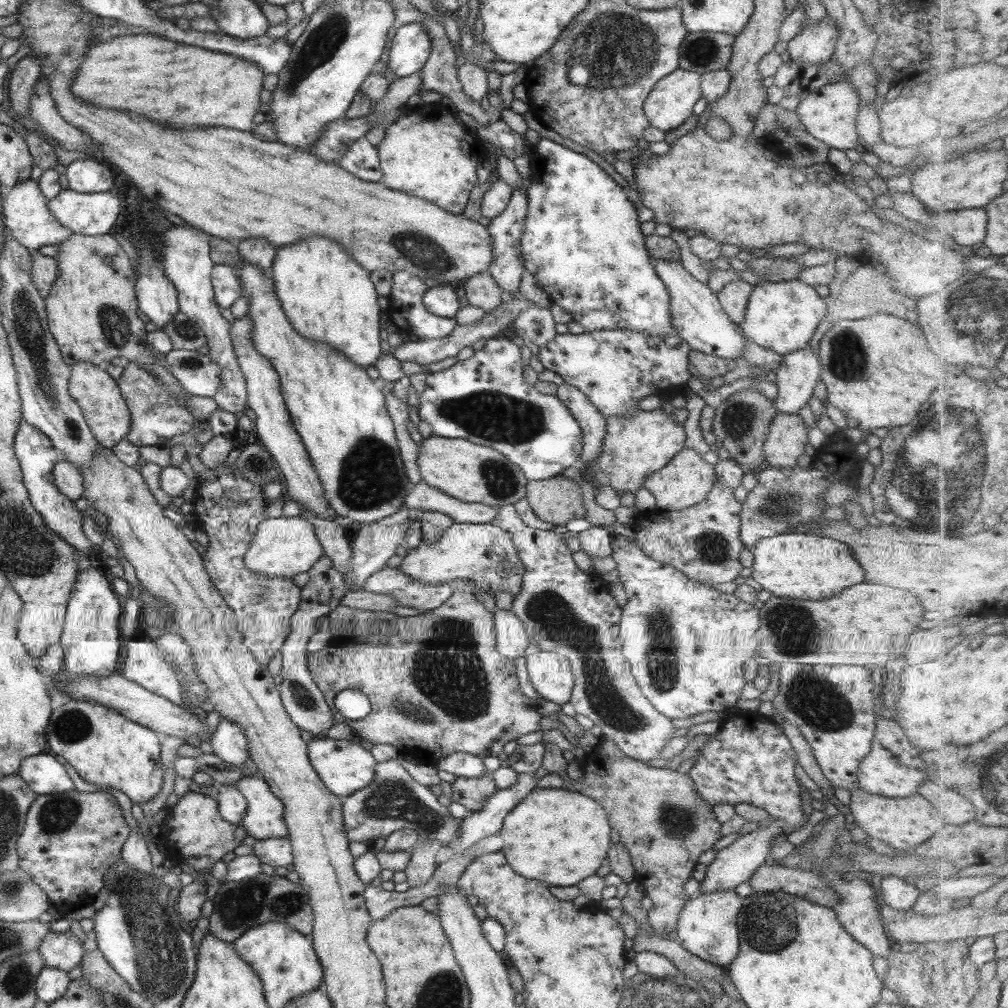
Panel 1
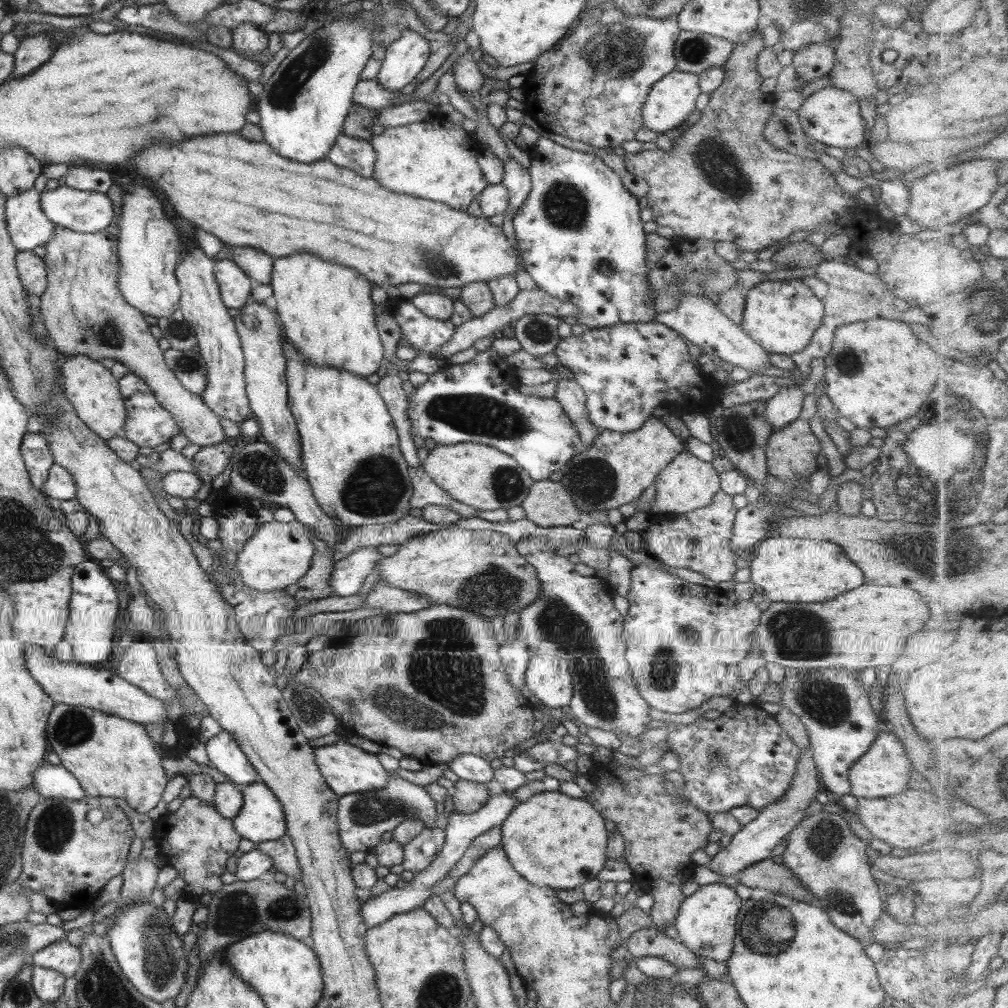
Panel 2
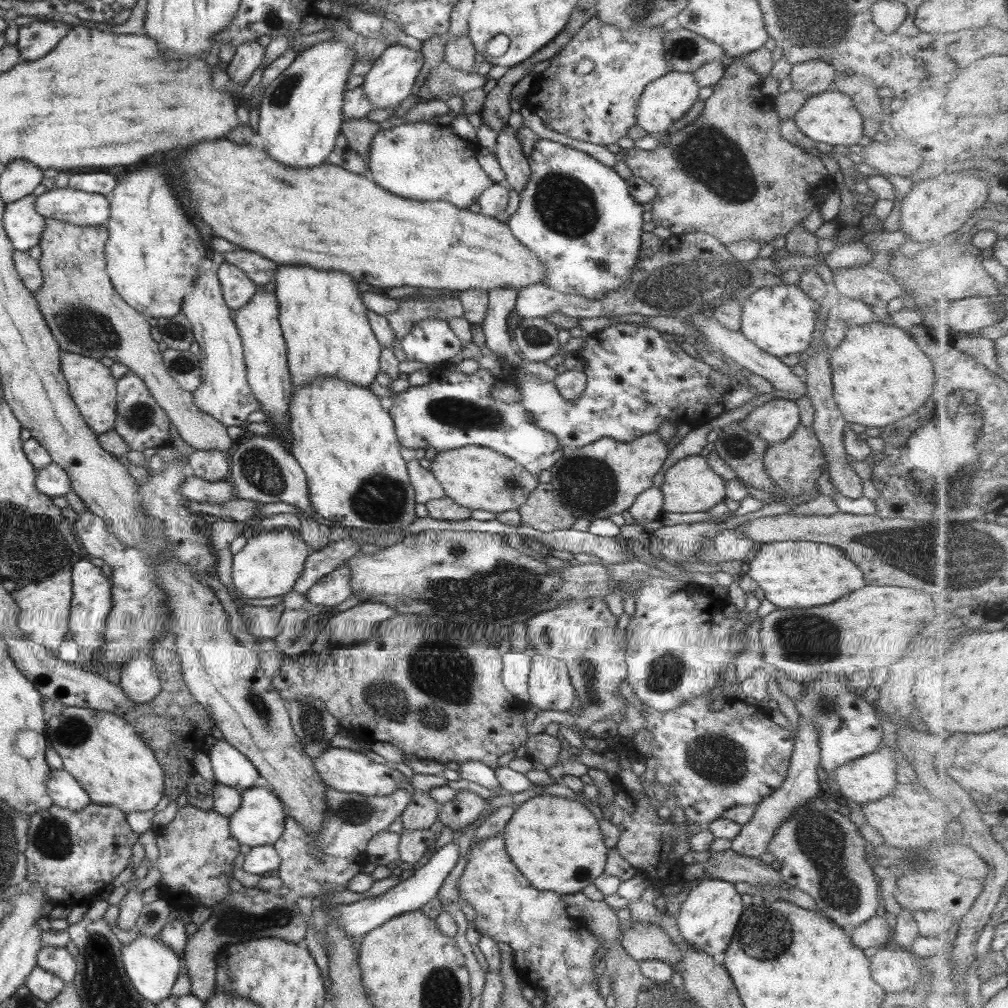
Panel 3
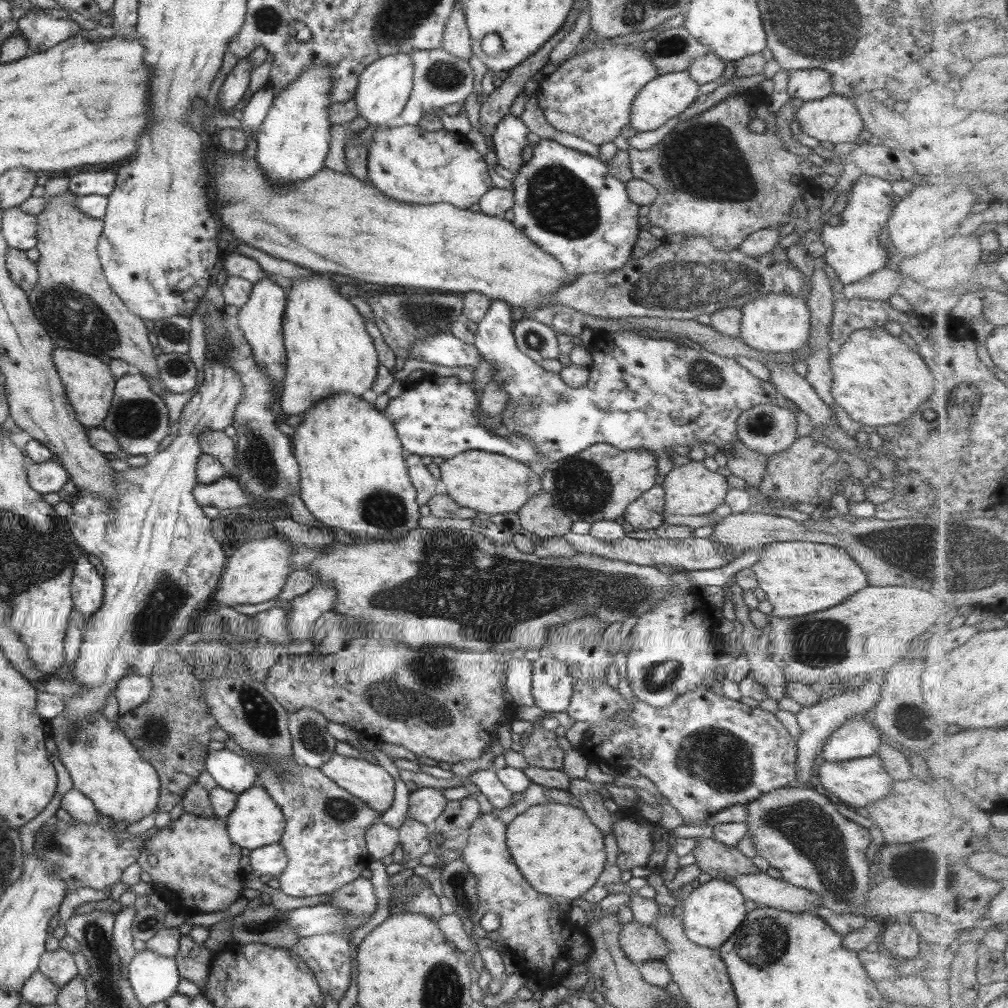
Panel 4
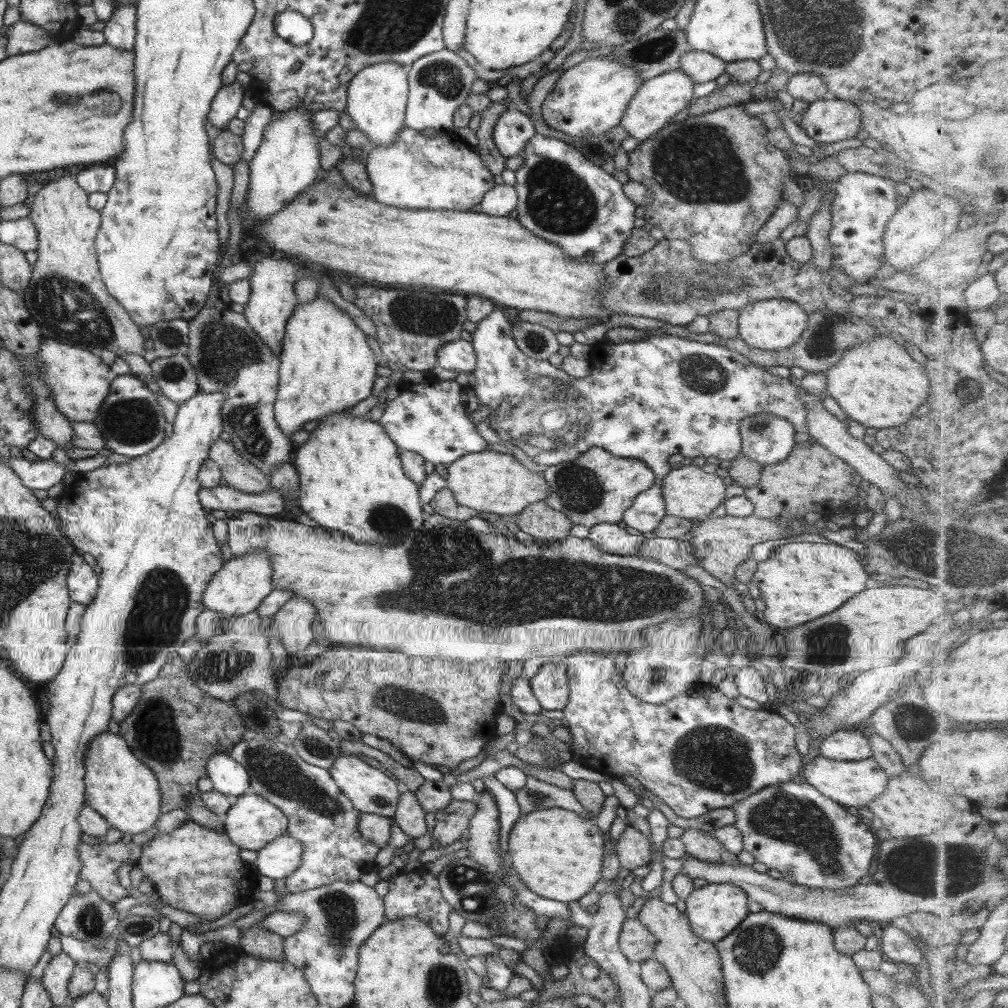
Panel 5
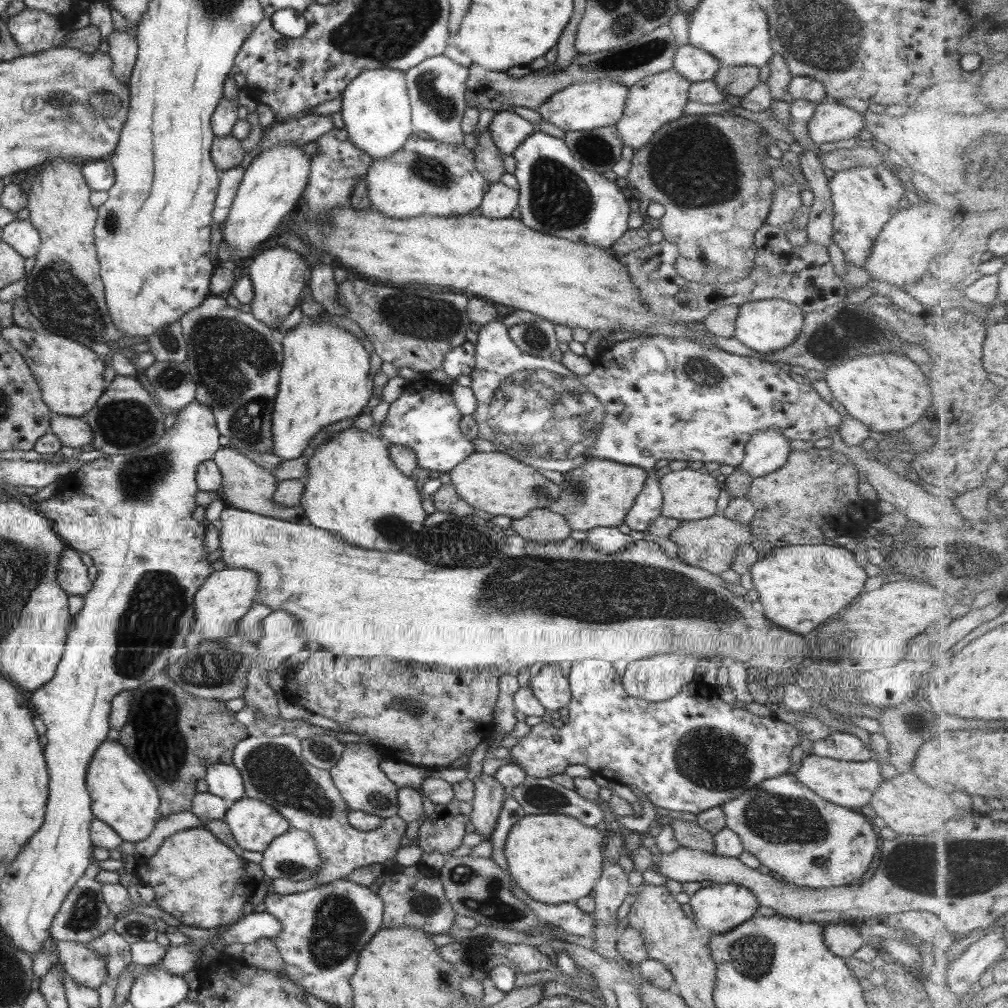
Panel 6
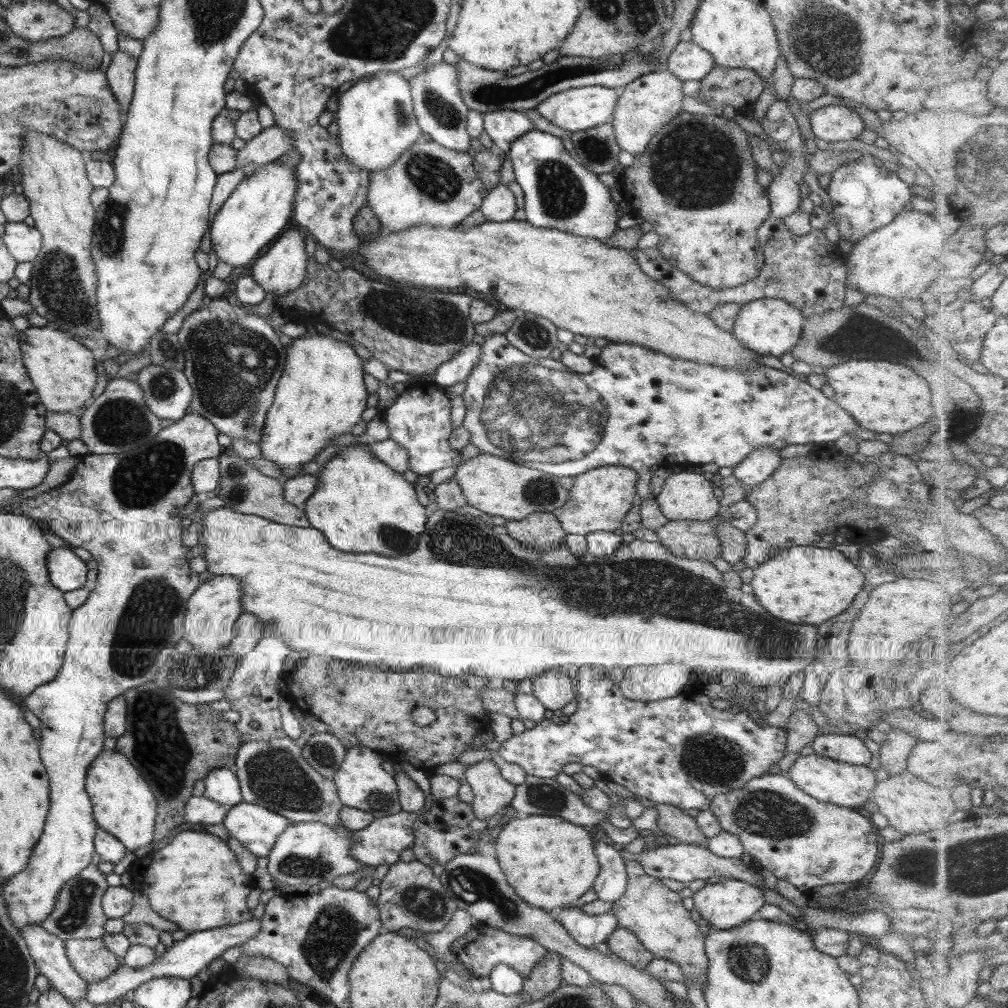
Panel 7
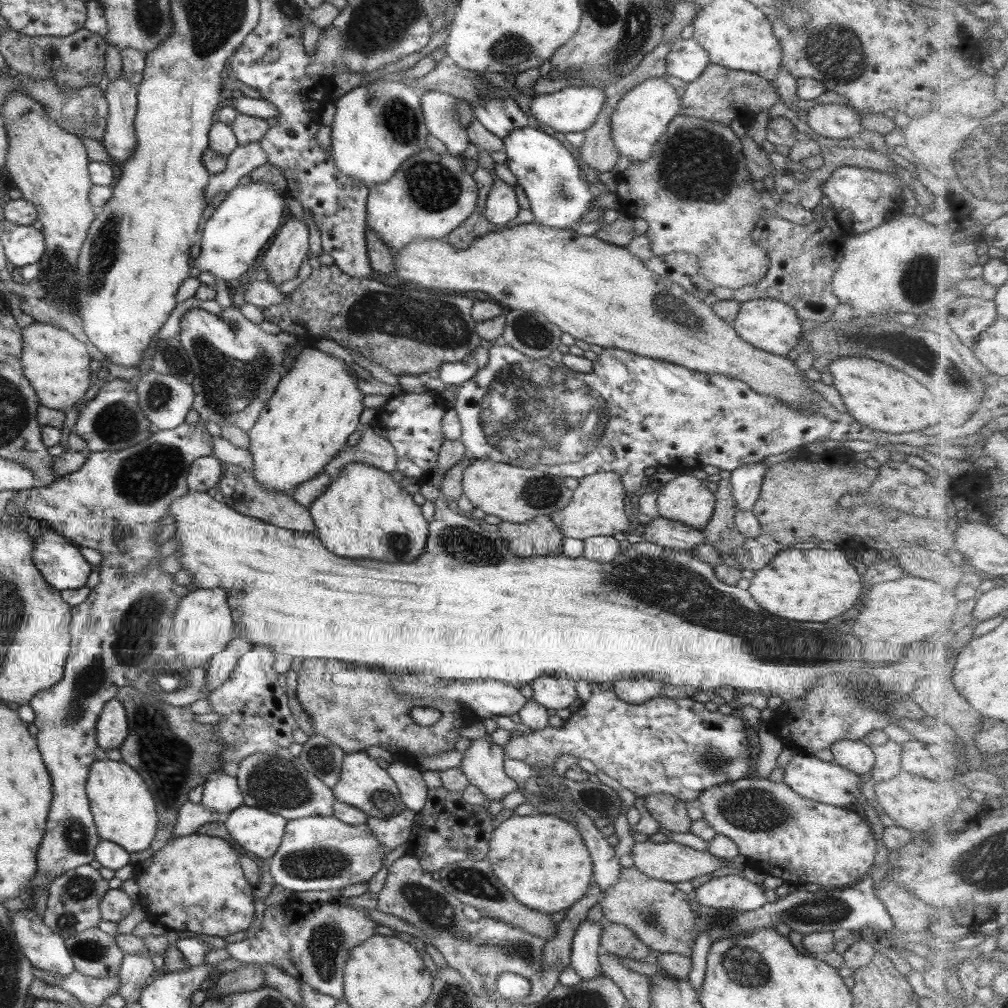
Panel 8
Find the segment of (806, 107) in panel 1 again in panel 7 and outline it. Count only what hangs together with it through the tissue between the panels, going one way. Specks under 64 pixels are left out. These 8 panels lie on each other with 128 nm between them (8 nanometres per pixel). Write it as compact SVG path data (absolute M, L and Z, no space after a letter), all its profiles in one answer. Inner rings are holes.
M841 104L815 109L808 119L814 137L826 143L854 141L863 130L863 122L857 112Z

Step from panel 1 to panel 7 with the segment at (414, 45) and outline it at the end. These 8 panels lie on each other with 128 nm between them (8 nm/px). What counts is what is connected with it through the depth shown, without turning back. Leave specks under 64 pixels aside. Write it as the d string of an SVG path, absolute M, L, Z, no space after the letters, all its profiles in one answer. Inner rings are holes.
M399 71L376 72L367 78L361 78L338 97L338 109L334 119L338 126L337 140L341 155L348 164L367 172L381 171L391 167L399 155L416 141L421 140L422 132L413 115L409 83L403 79Z

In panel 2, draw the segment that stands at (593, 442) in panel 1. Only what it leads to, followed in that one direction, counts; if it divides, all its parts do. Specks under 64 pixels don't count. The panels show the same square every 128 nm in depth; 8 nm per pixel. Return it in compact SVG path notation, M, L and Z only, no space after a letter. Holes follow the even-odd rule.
M555 378L557 385L552 398L559 403L564 416L577 430L582 445L587 448L595 441L595 437L599 435L600 431L599 428L595 428L593 424L586 420L584 392L582 388L579 388L579 384L575 384L574 380Z

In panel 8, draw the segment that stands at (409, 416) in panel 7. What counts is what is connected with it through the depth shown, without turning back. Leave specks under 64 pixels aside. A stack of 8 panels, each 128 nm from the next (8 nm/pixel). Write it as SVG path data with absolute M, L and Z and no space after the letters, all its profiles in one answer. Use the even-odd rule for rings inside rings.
M402 392L388 398L379 408L375 422L384 430L385 438L395 448L395 470L403 476L418 479L423 472L435 468L435 461L445 436L441 431L441 419L446 410L444 403L433 400L429 394Z

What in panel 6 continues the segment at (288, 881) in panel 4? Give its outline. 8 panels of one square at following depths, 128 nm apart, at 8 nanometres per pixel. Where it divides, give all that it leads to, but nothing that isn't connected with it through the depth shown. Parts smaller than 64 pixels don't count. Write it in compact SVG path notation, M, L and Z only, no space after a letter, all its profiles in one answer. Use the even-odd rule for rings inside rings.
M281 733L275 736L248 735L247 738L240 740L235 744L231 756L231 765L241 774L243 782L244 796L267 804L275 809L285 820L288 820L290 827L309 831L311 839L315 841L315 847L319 851L319 870L311 876L317 884L325 884L337 879L343 879L355 868L369 866L369 864L383 864L385 860L392 863L395 852L399 848L399 840L405 836L406 823L401 820L397 814L389 818L381 819L379 827L371 831L359 831L351 828L347 822L347 813L349 808L345 801L340 798L337 787L333 784L328 770L310 766L305 760L298 756L300 740L294 734Z

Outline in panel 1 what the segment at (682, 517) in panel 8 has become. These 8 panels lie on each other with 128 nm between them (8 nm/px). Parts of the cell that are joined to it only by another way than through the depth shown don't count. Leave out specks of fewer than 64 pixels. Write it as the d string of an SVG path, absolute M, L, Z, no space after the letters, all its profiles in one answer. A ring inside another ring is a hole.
M683 447L663 468L651 472L641 486L653 495L655 510L663 513L678 511L705 500L714 481L714 467L707 464L694 450Z

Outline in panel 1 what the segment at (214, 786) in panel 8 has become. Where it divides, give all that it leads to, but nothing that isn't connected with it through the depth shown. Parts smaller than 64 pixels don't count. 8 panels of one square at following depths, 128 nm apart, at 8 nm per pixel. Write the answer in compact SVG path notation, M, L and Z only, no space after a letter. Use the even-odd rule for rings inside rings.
M221 718L211 734L210 744L213 748L213 755L224 764L235 770L246 767L247 738L235 722Z

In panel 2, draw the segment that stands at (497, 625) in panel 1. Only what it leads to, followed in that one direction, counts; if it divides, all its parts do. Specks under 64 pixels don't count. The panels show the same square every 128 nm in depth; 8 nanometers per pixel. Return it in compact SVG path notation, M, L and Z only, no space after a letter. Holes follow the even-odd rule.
M521 637L512 642L505 641L505 644L499 646L497 654L504 666L505 677L511 686L519 691L524 686L524 672L530 658L528 649Z

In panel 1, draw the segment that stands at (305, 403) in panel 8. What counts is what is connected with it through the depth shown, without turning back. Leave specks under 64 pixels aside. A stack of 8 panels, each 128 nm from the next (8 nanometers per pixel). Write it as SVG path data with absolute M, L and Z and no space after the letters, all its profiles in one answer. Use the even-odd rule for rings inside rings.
M309 238L291 246L282 246L275 251L270 269L270 280L275 288L275 296L279 298L281 310L289 324L303 338L323 342L341 352L347 360L353 364L361 366L363 369L367 366L373 366L373 363L381 353L379 344L379 316L381 309L377 305L377 292L374 289L369 274L357 266L339 244L327 240L327 238Z

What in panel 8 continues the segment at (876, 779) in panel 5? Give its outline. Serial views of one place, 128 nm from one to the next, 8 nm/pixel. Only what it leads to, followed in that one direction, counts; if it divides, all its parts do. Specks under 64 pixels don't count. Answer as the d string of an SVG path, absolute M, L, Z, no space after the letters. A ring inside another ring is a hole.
M797 753L784 767L783 779L780 781L787 784L795 794L809 800L819 801L821 804L829 804L834 807L845 808L847 804L862 799L860 776L840 768L838 765L823 762L814 758L813 755Z

